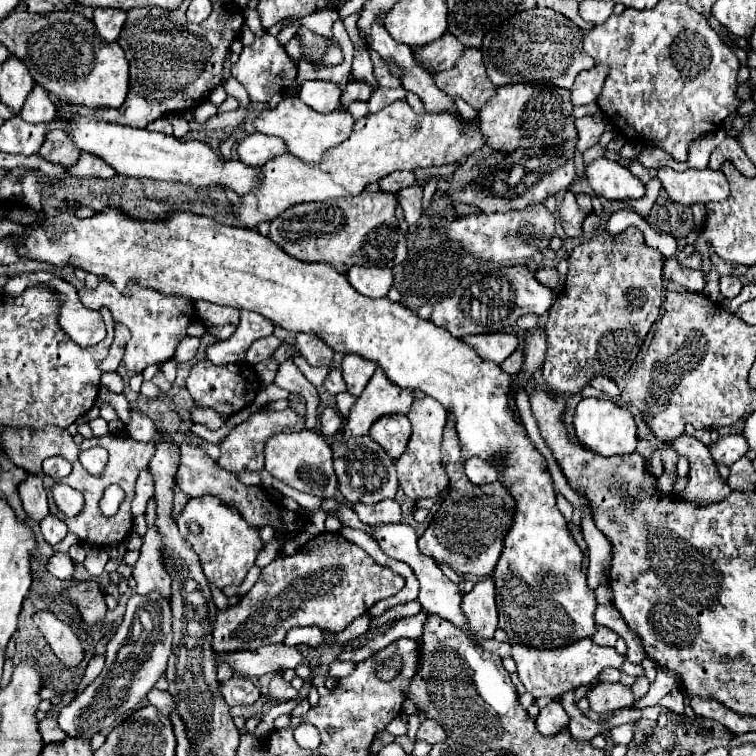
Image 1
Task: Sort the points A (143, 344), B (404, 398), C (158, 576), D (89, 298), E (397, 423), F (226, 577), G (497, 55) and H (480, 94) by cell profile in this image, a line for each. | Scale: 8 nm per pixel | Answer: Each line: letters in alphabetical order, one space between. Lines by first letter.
A D
B
C
E
F
G
H

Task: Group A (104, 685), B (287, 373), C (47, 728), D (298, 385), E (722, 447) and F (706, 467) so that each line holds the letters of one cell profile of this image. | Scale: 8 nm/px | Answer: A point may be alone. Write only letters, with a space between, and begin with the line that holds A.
A
B D
C
E
F

